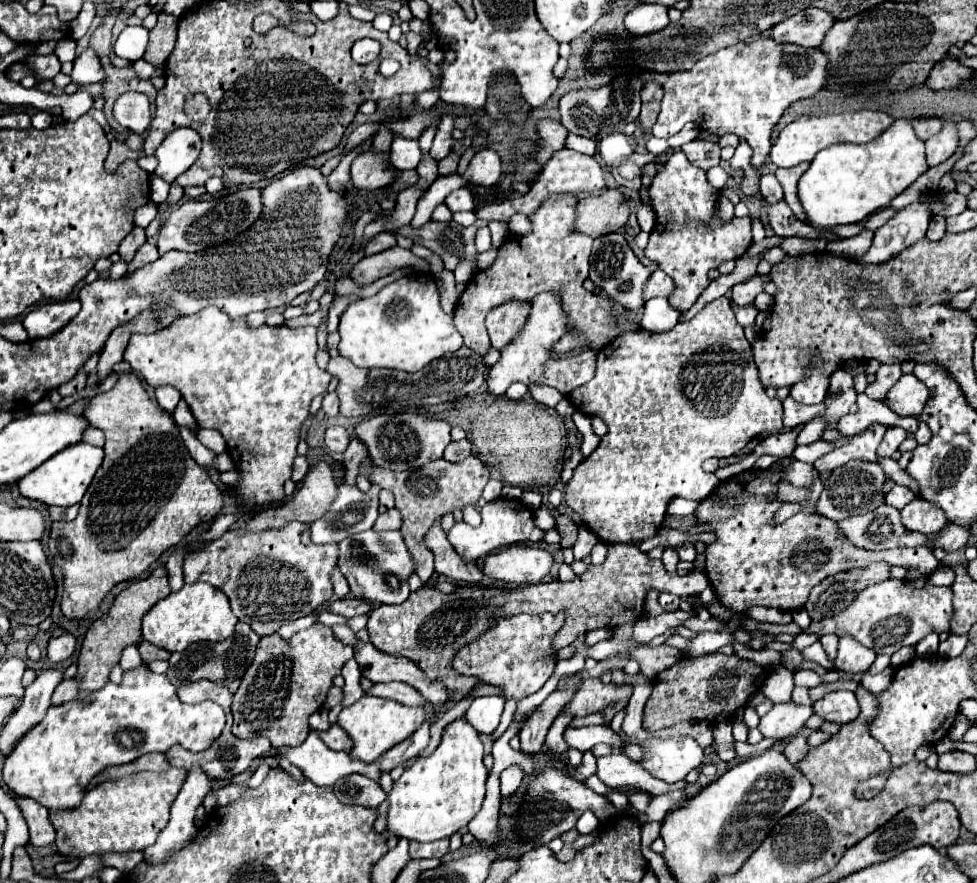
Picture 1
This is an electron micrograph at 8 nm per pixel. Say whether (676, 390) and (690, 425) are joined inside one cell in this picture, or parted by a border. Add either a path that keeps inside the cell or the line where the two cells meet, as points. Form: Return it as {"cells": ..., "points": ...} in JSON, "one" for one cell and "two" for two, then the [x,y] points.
{"cells":"one","points":[[685,408]]}

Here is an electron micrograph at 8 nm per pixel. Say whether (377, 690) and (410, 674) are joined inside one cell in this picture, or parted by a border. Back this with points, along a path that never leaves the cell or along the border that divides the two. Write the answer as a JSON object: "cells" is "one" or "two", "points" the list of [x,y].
{"cells":"two","points":[[374,685],[394,681],[410,684],[416,691],[420,692],[420,695],[424,696],[424,699],[428,700],[428,703],[432,704],[432,708]]}

